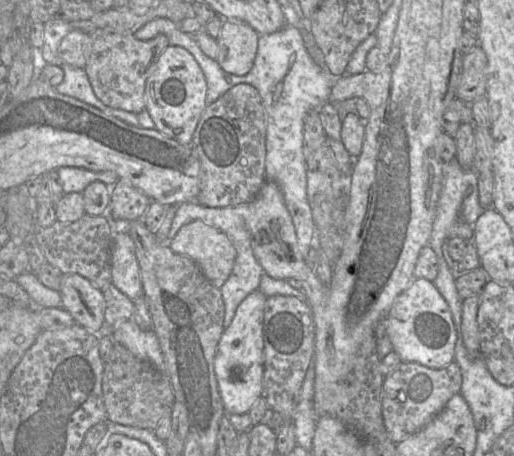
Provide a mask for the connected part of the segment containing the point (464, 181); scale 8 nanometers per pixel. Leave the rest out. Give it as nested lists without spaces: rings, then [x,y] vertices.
[[[455,158],[444,163],[444,178],[436,207],[429,246],[437,256],[444,259],[442,245],[449,238],[459,236],[467,242],[474,240],[474,225],[461,219],[461,205],[469,187],[477,187],[477,172],[464,170]]]

